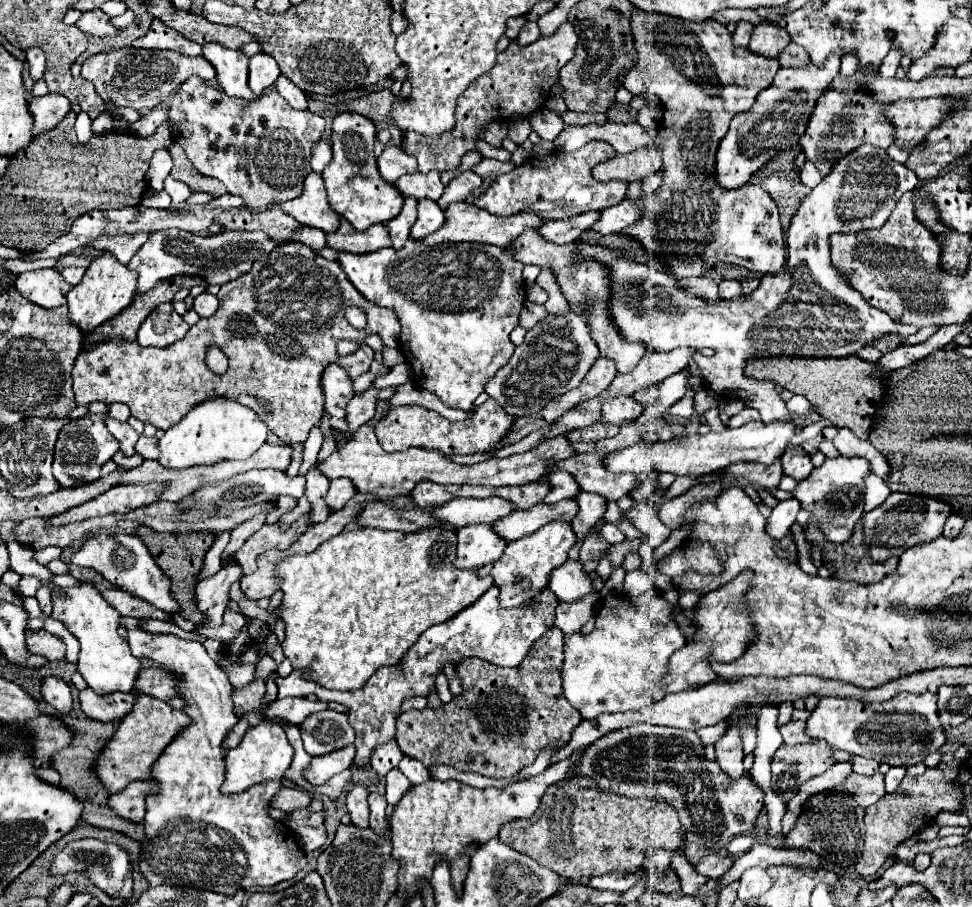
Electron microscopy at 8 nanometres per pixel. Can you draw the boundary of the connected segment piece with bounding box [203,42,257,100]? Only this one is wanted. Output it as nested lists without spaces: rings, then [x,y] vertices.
[[[215,42],[203,44],[203,56],[217,70],[217,82],[227,96],[239,96],[247,100],[257,98],[248,86],[249,56],[245,56],[241,50],[229,50]]]

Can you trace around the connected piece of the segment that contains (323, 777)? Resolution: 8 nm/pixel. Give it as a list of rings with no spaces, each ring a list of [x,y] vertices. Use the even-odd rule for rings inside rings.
[[[345,746],[339,752],[331,752],[327,756],[319,756],[313,758],[311,764],[307,766],[307,770],[303,772],[305,778],[313,784],[313,786],[321,786],[325,784],[329,778],[341,774],[343,770],[347,770],[351,766],[355,758],[355,746]]]

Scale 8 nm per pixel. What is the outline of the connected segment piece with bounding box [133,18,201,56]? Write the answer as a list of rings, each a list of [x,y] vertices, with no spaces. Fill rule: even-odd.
[[[155,18],[149,32],[133,42],[135,48],[167,48],[167,50],[175,50],[181,52],[185,56],[199,56],[201,54],[201,46],[195,44],[193,40],[187,40],[185,36],[181,36],[179,32],[171,30],[169,26],[165,26],[163,20]]]

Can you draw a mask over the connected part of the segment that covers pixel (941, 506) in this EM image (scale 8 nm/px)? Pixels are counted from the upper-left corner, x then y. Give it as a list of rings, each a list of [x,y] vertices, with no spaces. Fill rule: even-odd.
[[[893,492],[883,504],[865,514],[865,540],[869,546],[895,546],[907,550],[921,542],[929,542],[941,536],[943,524],[951,516],[951,512],[951,504],[947,504],[941,498]]]

